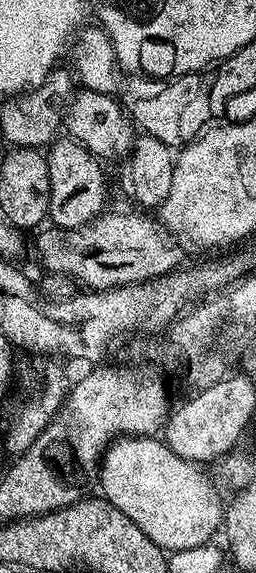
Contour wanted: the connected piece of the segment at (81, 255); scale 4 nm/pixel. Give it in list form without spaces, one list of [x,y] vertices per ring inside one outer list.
[[[134,212],[127,216],[103,214],[87,227],[73,230],[46,226],[37,233],[38,241],[32,248],[38,251],[47,273],[70,276],[83,289],[106,292],[125,284],[140,284],[175,271],[183,263],[183,245],[153,215],[142,215],[146,216]]]

